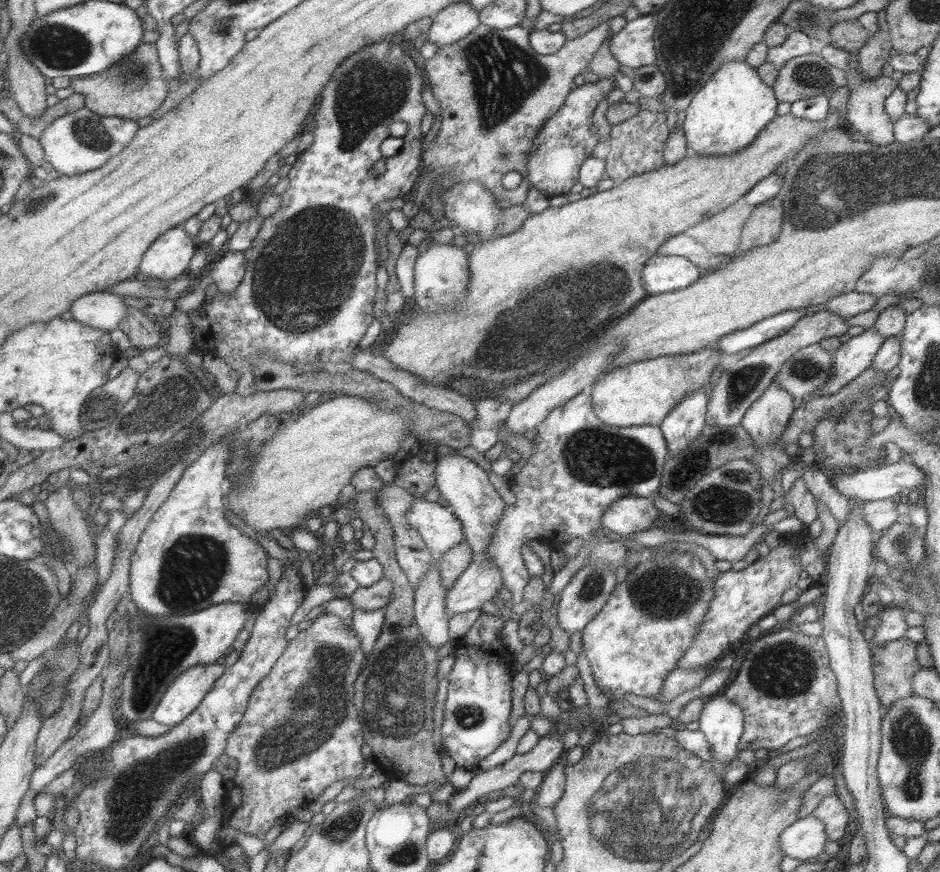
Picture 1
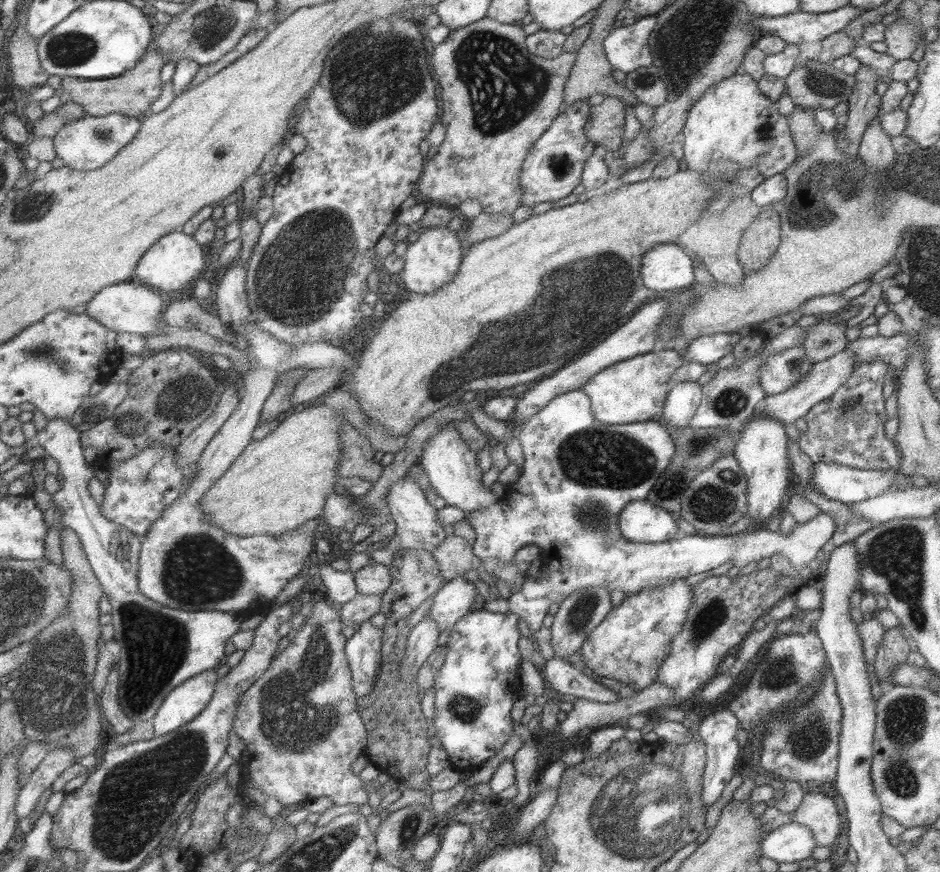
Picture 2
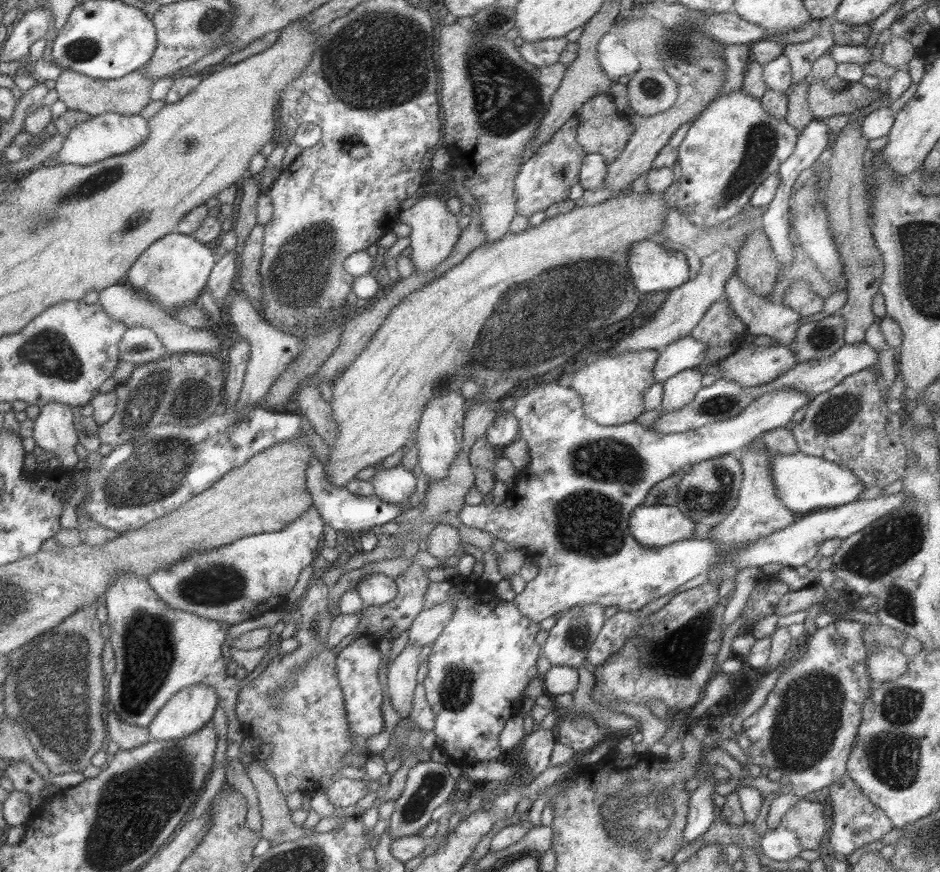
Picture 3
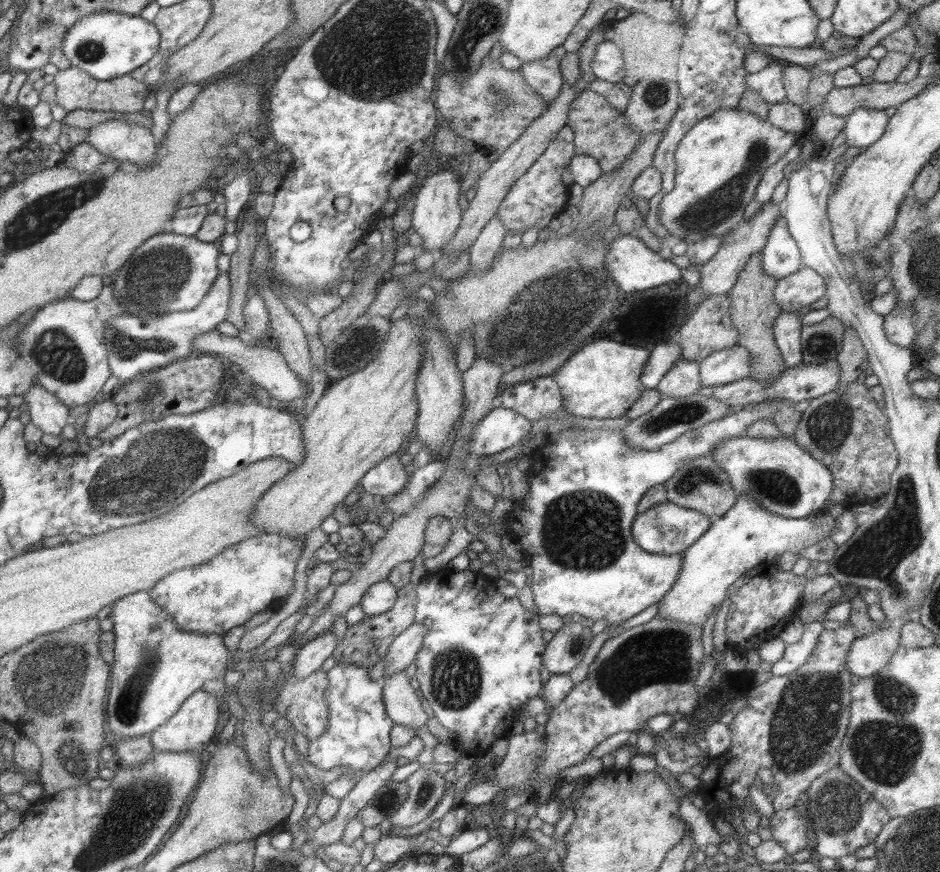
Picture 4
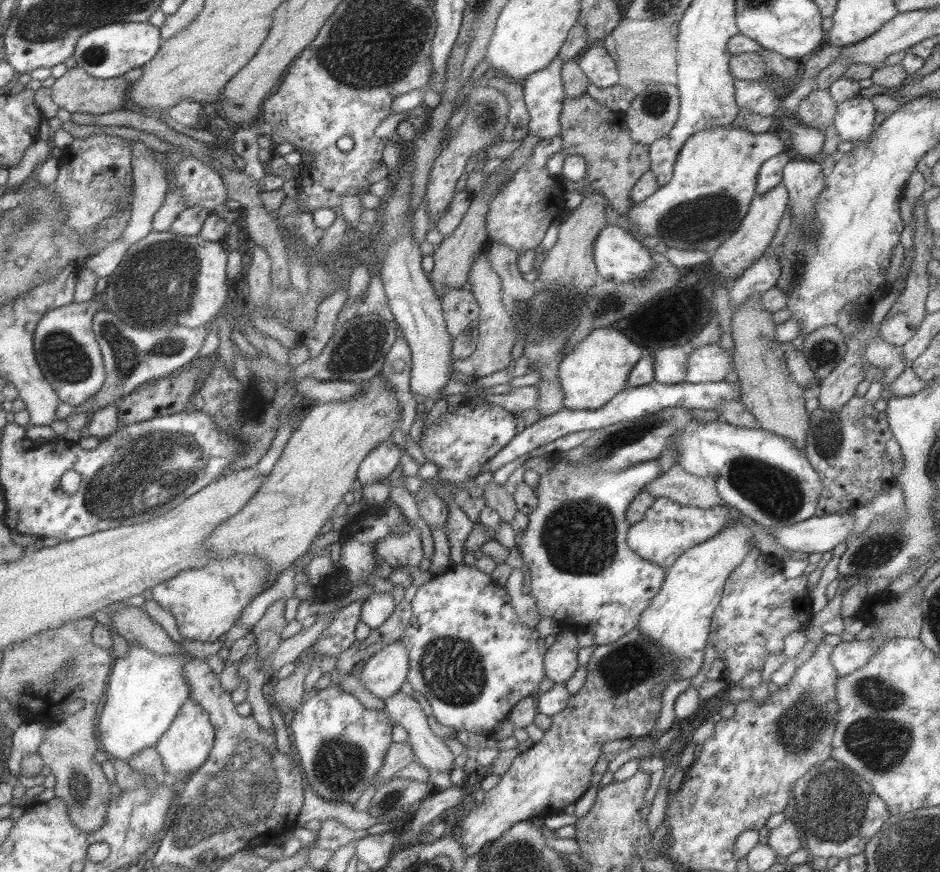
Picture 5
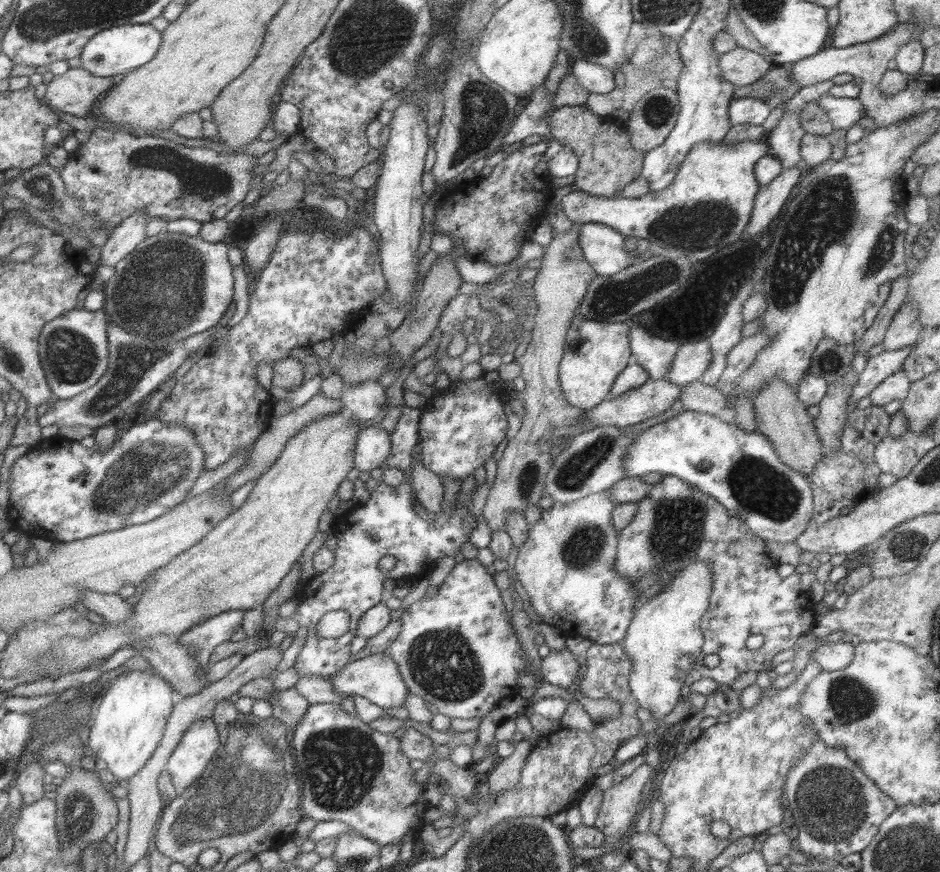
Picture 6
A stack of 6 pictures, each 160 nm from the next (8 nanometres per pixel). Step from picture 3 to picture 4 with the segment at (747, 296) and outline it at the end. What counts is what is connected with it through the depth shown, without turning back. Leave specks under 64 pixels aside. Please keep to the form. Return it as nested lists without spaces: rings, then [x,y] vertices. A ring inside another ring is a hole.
[[[781,311],[774,318],[771,328],[775,344],[786,366],[799,364],[803,358],[800,345],[801,317],[794,312]]]

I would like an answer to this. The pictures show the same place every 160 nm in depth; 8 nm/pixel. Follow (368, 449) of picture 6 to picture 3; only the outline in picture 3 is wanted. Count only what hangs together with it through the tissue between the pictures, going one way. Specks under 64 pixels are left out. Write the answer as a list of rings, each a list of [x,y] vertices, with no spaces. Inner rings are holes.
[[[400,464],[389,469],[377,469],[379,466],[374,466],[373,473],[368,476],[374,494],[389,504],[406,504],[416,489],[417,479],[412,471]]]

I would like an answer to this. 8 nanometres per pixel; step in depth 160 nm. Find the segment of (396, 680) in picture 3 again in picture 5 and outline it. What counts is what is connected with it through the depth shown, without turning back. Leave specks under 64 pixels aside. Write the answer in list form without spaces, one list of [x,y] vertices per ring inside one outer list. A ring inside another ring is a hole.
[[[399,690],[384,698],[383,704],[383,711],[390,722],[407,731],[407,741],[423,767],[449,774],[453,754],[443,743],[443,739],[431,732],[427,717],[417,701]]]

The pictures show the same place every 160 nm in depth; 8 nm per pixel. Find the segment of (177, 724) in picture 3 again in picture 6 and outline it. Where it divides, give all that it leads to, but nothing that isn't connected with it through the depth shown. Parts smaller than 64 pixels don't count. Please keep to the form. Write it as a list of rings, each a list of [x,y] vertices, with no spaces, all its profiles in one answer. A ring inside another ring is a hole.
[[[197,718],[187,727],[166,764],[170,781],[178,791],[196,780],[219,745],[218,732],[211,718]]]

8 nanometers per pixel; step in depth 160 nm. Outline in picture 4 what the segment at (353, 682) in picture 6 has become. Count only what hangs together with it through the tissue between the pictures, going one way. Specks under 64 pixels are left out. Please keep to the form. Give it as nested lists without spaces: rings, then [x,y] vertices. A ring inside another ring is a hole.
[[[415,622],[400,632],[388,646],[385,655],[382,656],[385,669],[382,678],[394,672],[403,671],[413,663],[423,642],[423,637],[427,633],[428,628],[425,625]]]

